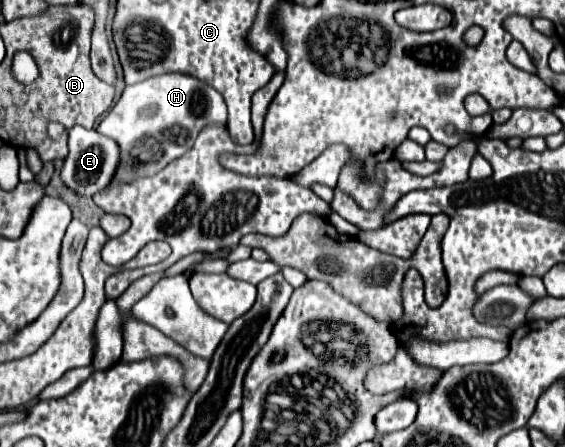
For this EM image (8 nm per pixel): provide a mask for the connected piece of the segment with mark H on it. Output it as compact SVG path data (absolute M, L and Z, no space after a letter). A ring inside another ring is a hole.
M161 74L147 78L139 84L127 86L117 100L117 104L111 108L111 112L101 120L101 124L95 128L99 134L113 138L119 144L121 160L119 166L111 178L109 184L127 184L137 178L153 176L159 170L163 170L169 162L189 152L195 144L197 134L209 126L209 124L225 124L227 122L227 106L213 88L207 84L201 84L199 80L185 76L185 74ZM159 142L161 156L153 160L141 160L133 148L137 144L149 144Z

